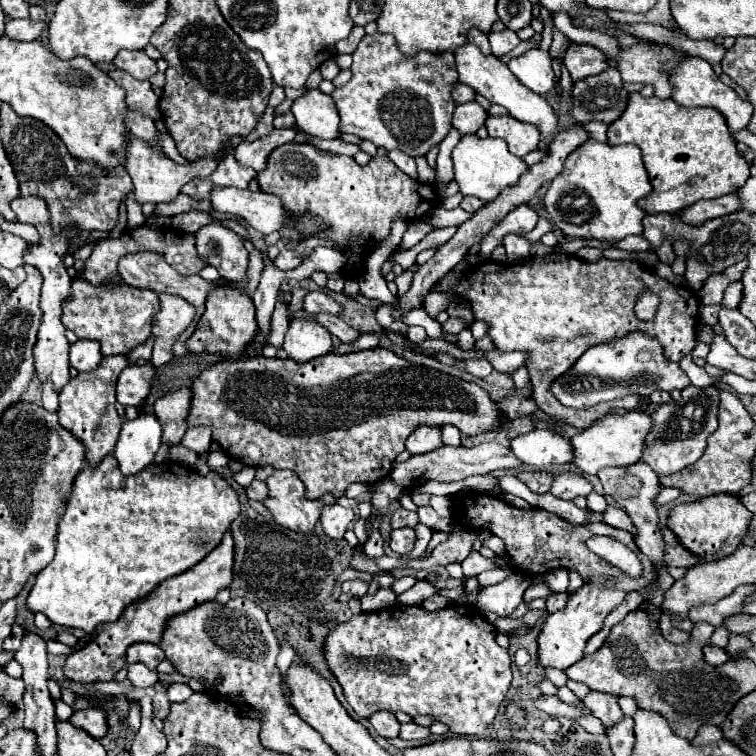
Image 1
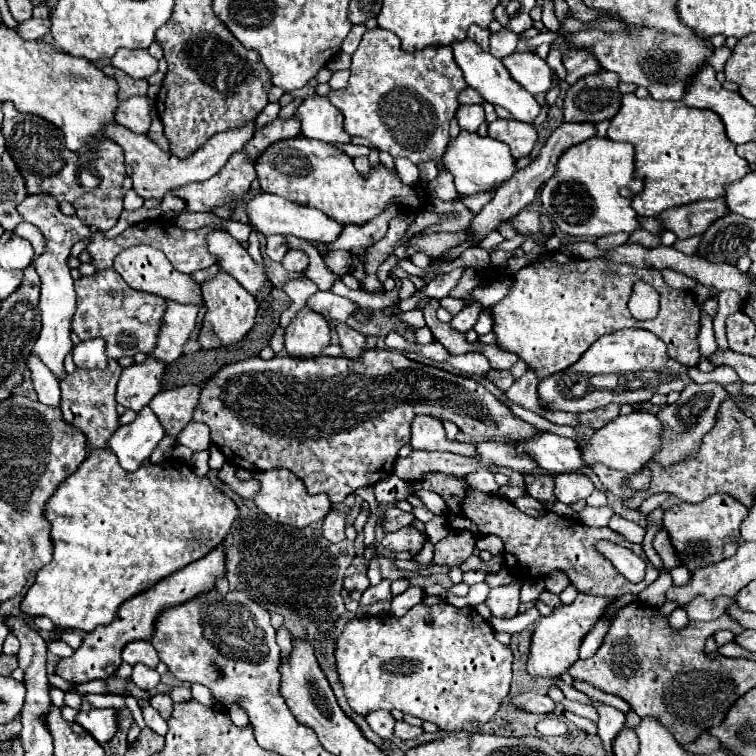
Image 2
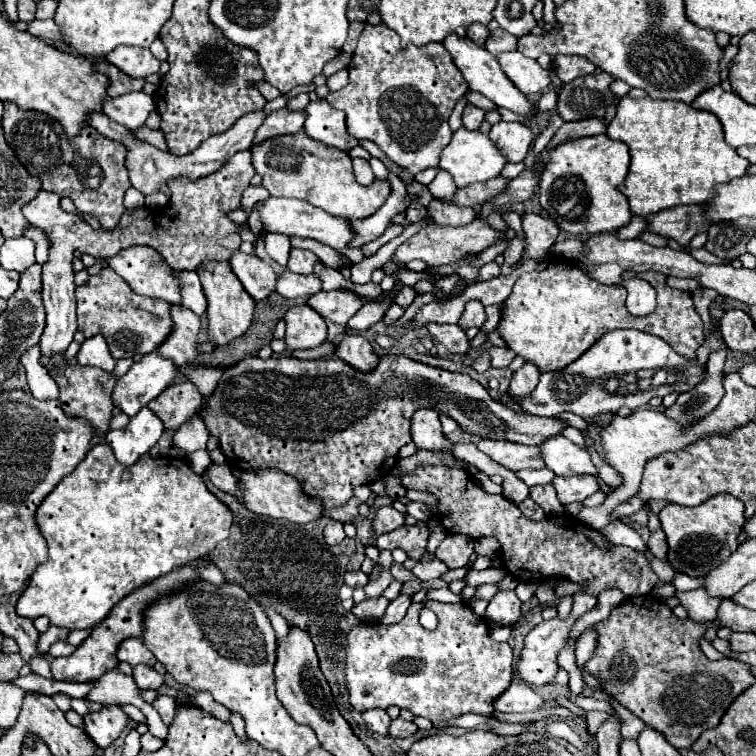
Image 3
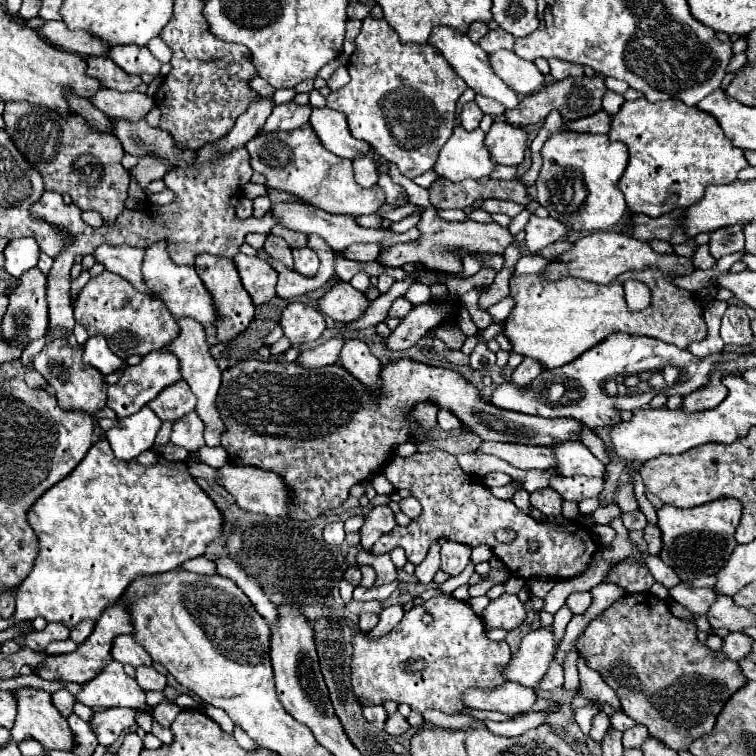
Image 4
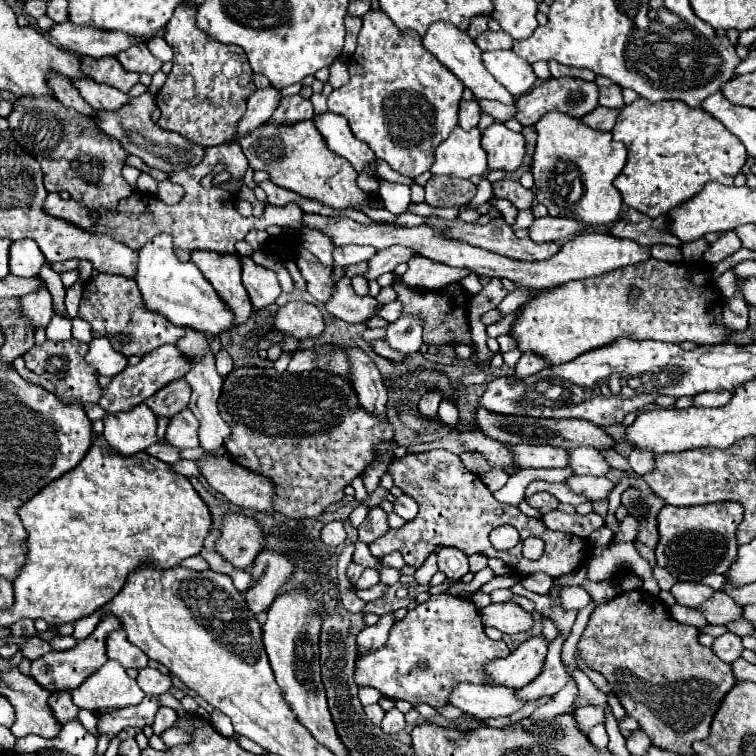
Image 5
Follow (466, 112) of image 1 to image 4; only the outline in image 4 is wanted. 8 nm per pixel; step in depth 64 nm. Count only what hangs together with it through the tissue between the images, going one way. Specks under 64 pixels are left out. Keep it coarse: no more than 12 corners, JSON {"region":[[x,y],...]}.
{"region":[[476,102],[462,106],[460,124],[474,130],[482,120],[482,110]]}

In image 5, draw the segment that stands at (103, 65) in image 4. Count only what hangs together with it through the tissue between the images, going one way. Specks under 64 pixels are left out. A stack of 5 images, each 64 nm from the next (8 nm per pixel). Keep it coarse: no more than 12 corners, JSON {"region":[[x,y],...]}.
{"region":[[82,56],[82,74],[128,92],[138,74],[114,56]]}

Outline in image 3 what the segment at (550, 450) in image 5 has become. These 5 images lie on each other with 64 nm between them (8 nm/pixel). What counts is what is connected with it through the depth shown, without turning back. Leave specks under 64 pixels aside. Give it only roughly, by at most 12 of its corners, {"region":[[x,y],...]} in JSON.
{"region":[[480,440],[478,450],[508,470],[544,468],[540,446]]}

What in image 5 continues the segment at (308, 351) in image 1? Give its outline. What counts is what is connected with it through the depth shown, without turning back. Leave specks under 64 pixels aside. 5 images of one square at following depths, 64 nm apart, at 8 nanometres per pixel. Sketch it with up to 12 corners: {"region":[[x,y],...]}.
{"region":[[298,300],[278,308],[274,326],[298,340],[322,334],[324,318]]}

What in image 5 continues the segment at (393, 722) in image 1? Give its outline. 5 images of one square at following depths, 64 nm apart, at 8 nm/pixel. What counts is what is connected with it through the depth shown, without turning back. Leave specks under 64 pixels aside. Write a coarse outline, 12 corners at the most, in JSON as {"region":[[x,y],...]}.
{"region":[[380,704],[364,706],[366,718],[372,724],[380,724],[384,710]]}

